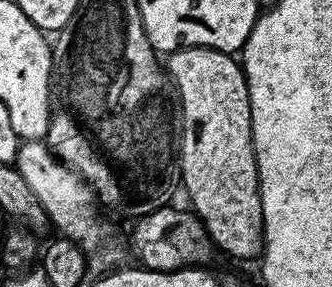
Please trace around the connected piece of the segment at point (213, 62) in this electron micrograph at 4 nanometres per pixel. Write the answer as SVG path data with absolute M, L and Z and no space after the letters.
M184 47L167 56L166 71L178 92L182 116L178 140L178 179L188 194L191 210L208 231L217 248L236 259L252 259L264 250L264 218L256 154L252 148L252 106L243 66L227 51L209 47Z

